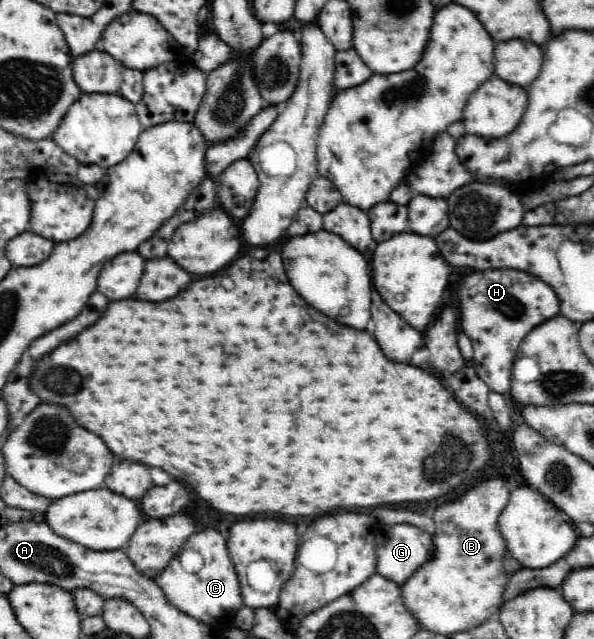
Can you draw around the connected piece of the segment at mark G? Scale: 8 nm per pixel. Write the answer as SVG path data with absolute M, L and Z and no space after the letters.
M396 524L392 530L387 530L386 538L384 538L384 528L382 528L380 538L382 540L378 542L380 546L377 546L376 573L399 585L406 582L422 564L426 564L432 557L430 550L434 548L434 544L431 534L414 525Z

